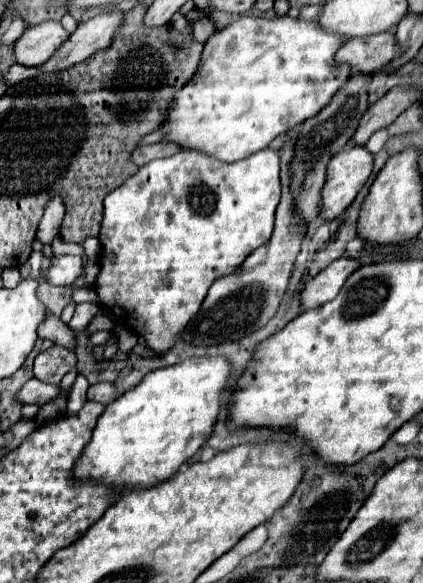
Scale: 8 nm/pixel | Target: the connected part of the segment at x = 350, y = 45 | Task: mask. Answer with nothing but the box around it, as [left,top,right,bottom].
[335,31,401,73]

